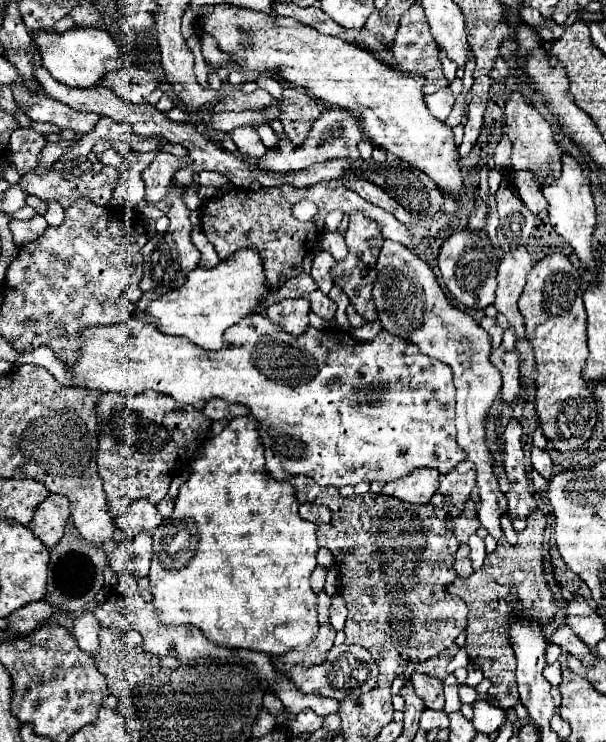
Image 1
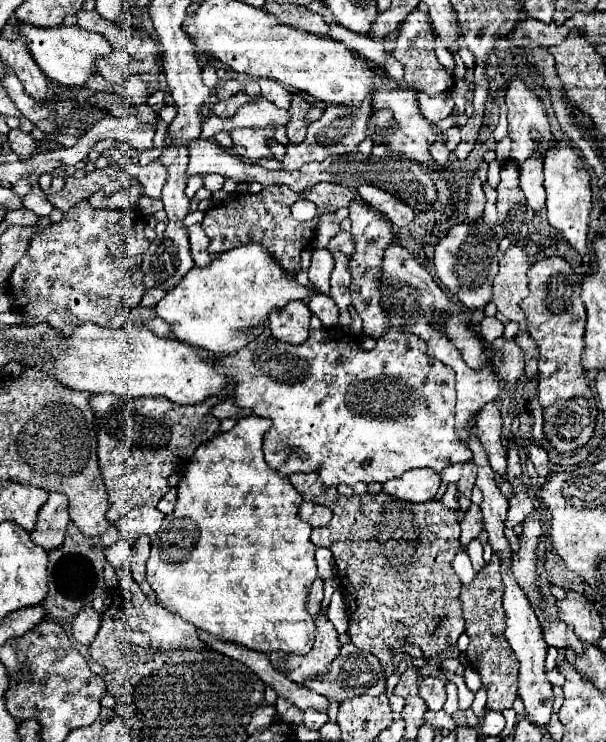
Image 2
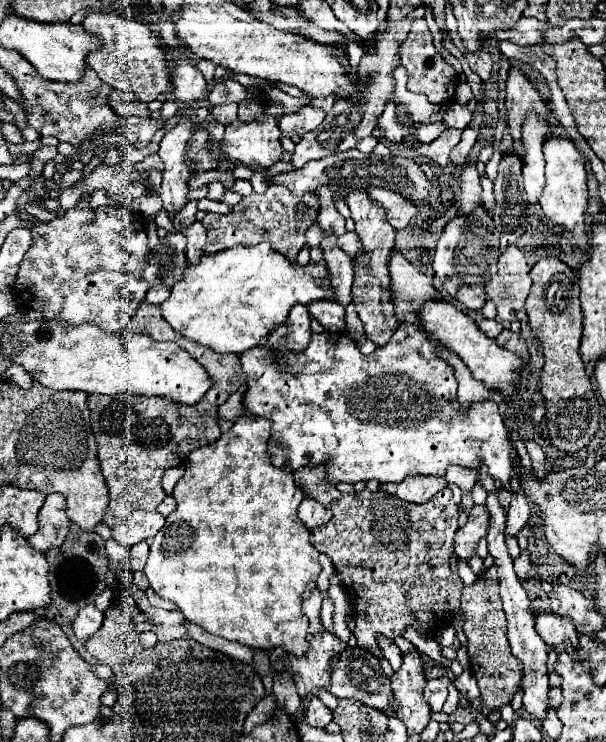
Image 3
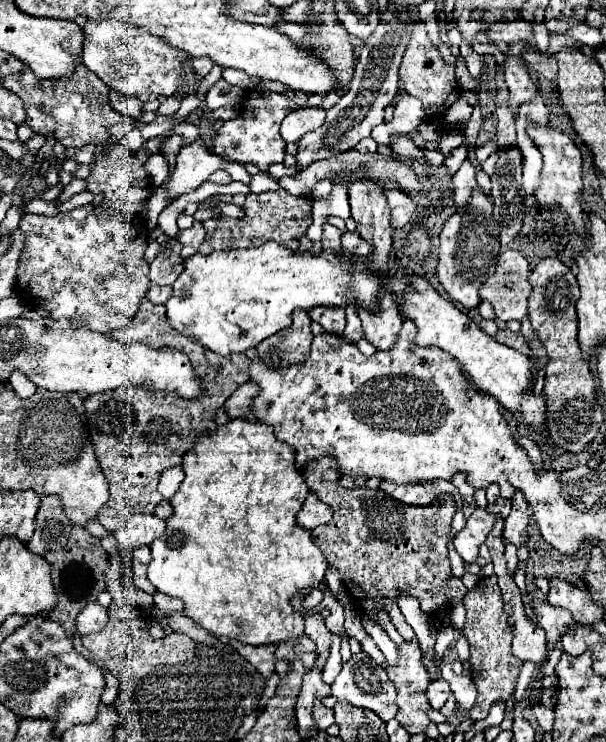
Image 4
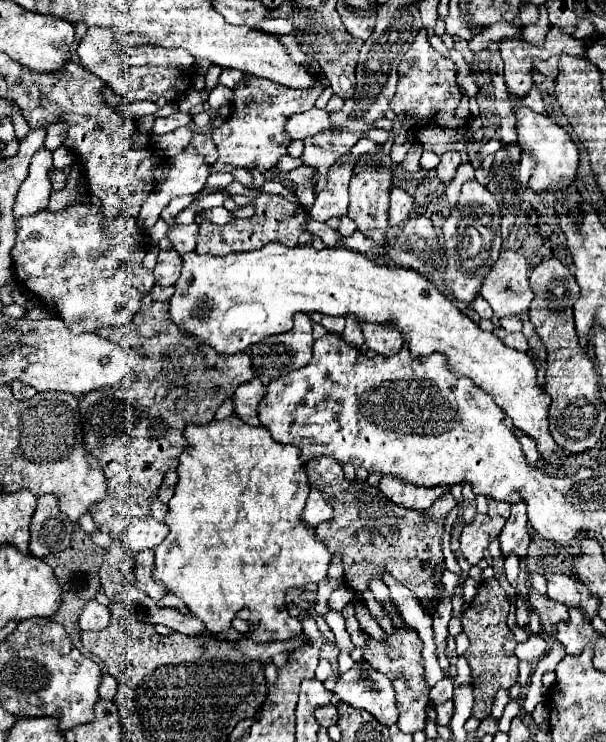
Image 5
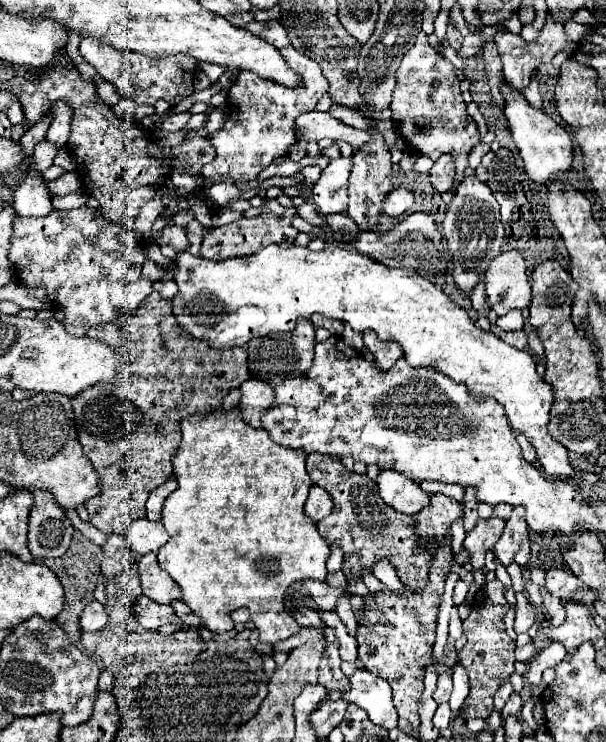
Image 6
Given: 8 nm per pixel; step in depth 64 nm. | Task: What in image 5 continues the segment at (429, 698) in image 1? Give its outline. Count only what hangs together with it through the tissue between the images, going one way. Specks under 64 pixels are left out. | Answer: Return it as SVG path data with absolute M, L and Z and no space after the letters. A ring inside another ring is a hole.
M442 678L432 690L430 690L430 700L434 702L434 706L446 702L446 700L452 700L452 680L450 678Z

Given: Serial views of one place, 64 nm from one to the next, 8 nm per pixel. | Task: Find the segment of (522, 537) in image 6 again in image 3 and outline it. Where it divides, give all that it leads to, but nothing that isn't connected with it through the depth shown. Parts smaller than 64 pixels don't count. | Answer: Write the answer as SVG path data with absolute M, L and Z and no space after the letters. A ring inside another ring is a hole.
M522 490L514 492L510 508L506 512L506 536L518 536L518 532L528 524L530 504Z

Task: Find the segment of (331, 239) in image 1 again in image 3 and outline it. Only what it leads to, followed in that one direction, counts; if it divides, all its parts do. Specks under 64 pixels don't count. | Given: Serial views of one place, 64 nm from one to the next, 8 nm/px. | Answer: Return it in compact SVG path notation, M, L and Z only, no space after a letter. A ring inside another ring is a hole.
M346 232L344 236L340 236L340 238L338 238L338 246L340 246L350 258L356 258L358 254L364 252L364 246L362 246L362 242L360 242L360 238L358 238L356 232Z

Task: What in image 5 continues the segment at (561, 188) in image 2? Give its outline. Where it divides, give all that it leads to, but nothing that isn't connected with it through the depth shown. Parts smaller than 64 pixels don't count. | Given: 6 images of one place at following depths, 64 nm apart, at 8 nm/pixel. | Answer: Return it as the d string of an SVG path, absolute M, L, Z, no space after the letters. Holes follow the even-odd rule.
M516 104L512 112L516 116L518 146L530 152L536 160L536 168L532 170L532 176L530 176L530 188L534 192L566 188L576 178L576 168L578 168L578 148L570 138L570 134L562 126L558 126L552 118L544 114L536 114L534 110L528 110L522 104Z

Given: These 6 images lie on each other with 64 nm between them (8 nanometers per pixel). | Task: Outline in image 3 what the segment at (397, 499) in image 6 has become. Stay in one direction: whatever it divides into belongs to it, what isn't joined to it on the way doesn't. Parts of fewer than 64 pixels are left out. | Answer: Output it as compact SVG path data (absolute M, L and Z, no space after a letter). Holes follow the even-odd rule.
M428 476L428 478L406 478L400 484L380 484L380 488L392 496L398 496L404 502L424 504L428 502L438 490L446 488L448 482L444 478Z

